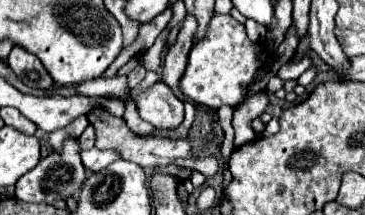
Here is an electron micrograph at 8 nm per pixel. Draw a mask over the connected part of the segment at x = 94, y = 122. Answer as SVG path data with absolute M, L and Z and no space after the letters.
M94 109L88 115L88 121L90 121L90 125L96 131L96 147L98 149L114 149L120 155L120 159L138 163L144 169L152 169L154 171L154 169L162 169L162 167L168 167L168 165L176 165L176 167L186 167L186 169L192 169L192 171L200 171L204 177L214 177L218 173L218 169L220 169L218 159L214 155L204 157L204 159L196 159L190 153L190 141L188 139L140 137L140 135L136 135L136 133L132 133L128 129L124 119L114 117L108 109Z

